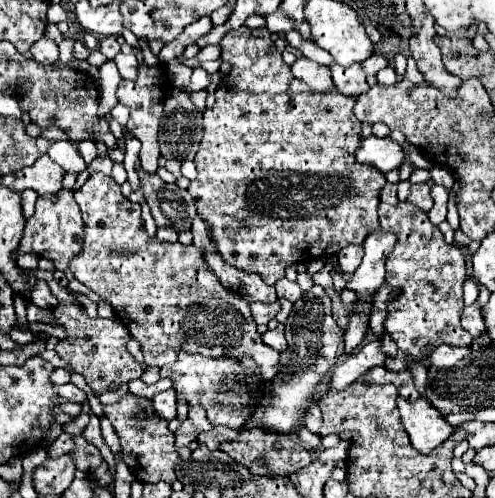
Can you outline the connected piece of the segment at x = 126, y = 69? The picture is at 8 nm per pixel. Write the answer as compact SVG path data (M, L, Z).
M118 54L114 58L118 70L120 70L120 76L126 78L126 80L134 80L136 76L136 70L138 70L138 62L136 62L136 56L134 54Z

